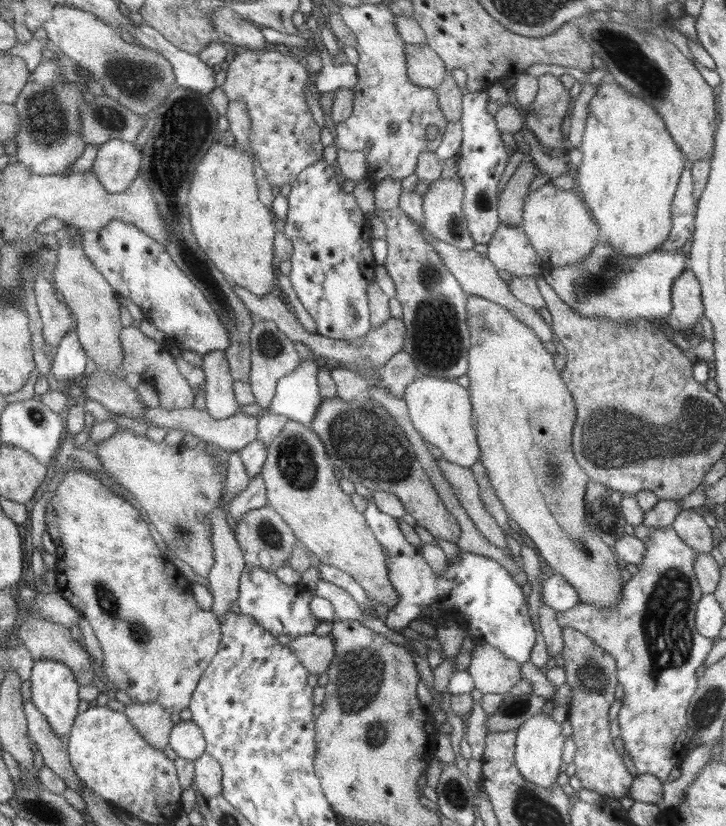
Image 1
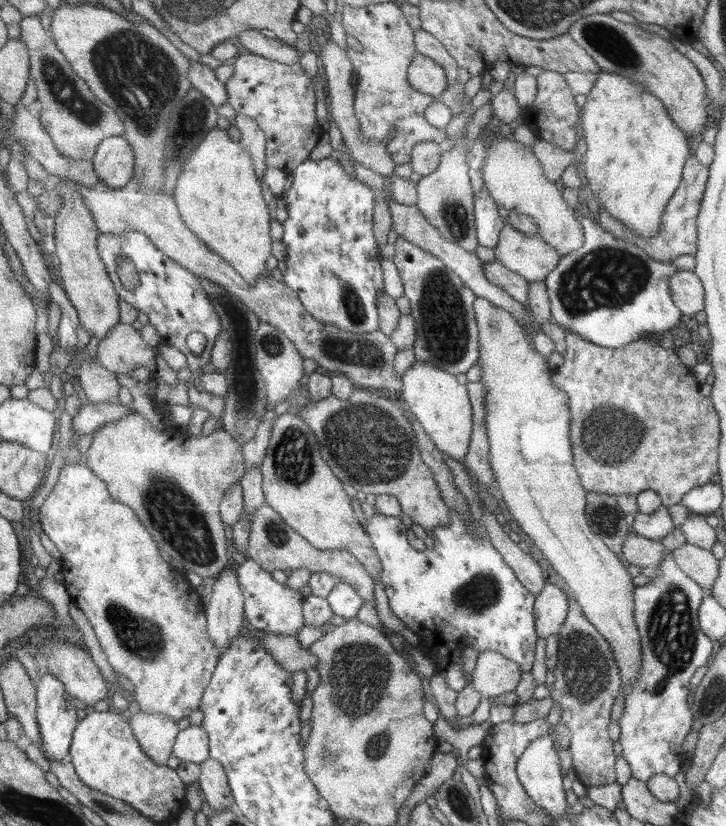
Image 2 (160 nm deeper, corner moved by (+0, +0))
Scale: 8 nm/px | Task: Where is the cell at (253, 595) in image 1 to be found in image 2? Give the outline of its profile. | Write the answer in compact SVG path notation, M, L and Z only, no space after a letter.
M241 558L237 564L238 583L244 597L244 612L248 622L266 633L296 635L305 626L303 619L303 593L282 585L250 558Z

